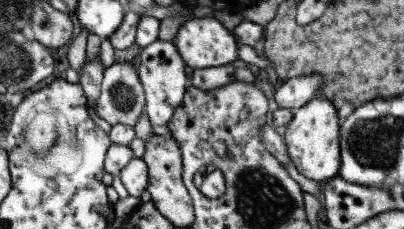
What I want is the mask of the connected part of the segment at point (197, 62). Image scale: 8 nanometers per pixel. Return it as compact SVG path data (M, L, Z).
M214 17L186 20L171 43L175 43L184 64L191 69L219 67L238 59L238 42L233 32Z

